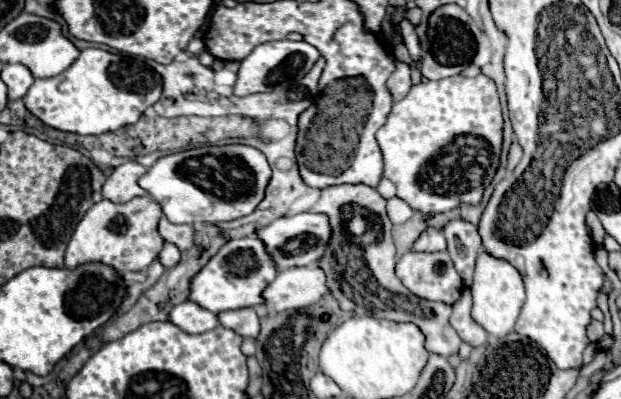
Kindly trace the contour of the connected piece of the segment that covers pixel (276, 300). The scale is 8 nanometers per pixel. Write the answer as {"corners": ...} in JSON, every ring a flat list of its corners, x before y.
{"corners":[[316,264,310,266,294,266,294,268,277,268,276,280,272,280,272,284,268,284,268,288,264,288,264,310,268,316,280,314,284,310,300,310,304,306,316,304,324,294,328,294,326,288,326,276,324,272,318,268]]}

